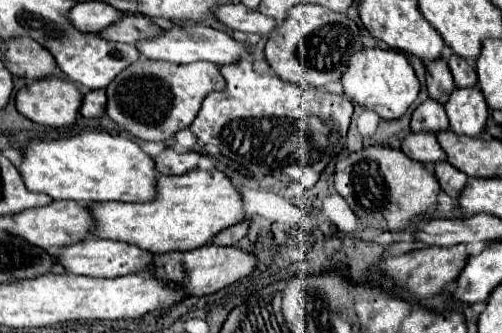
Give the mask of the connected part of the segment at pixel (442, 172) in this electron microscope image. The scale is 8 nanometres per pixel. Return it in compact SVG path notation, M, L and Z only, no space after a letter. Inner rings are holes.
M440 161L440 163L434 163L434 175L440 183L440 189L444 193L448 193L452 199L456 199L460 195L460 191L464 189L468 177L458 171L456 167L452 167L448 161Z

